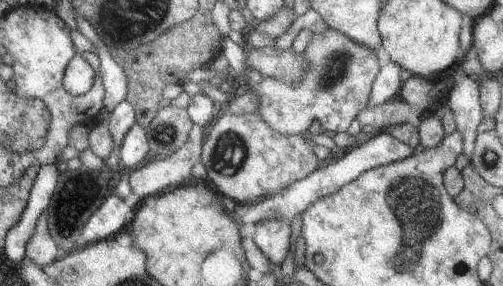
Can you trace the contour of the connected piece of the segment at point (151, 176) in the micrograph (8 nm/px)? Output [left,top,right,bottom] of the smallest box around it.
[127,124,203,200]

